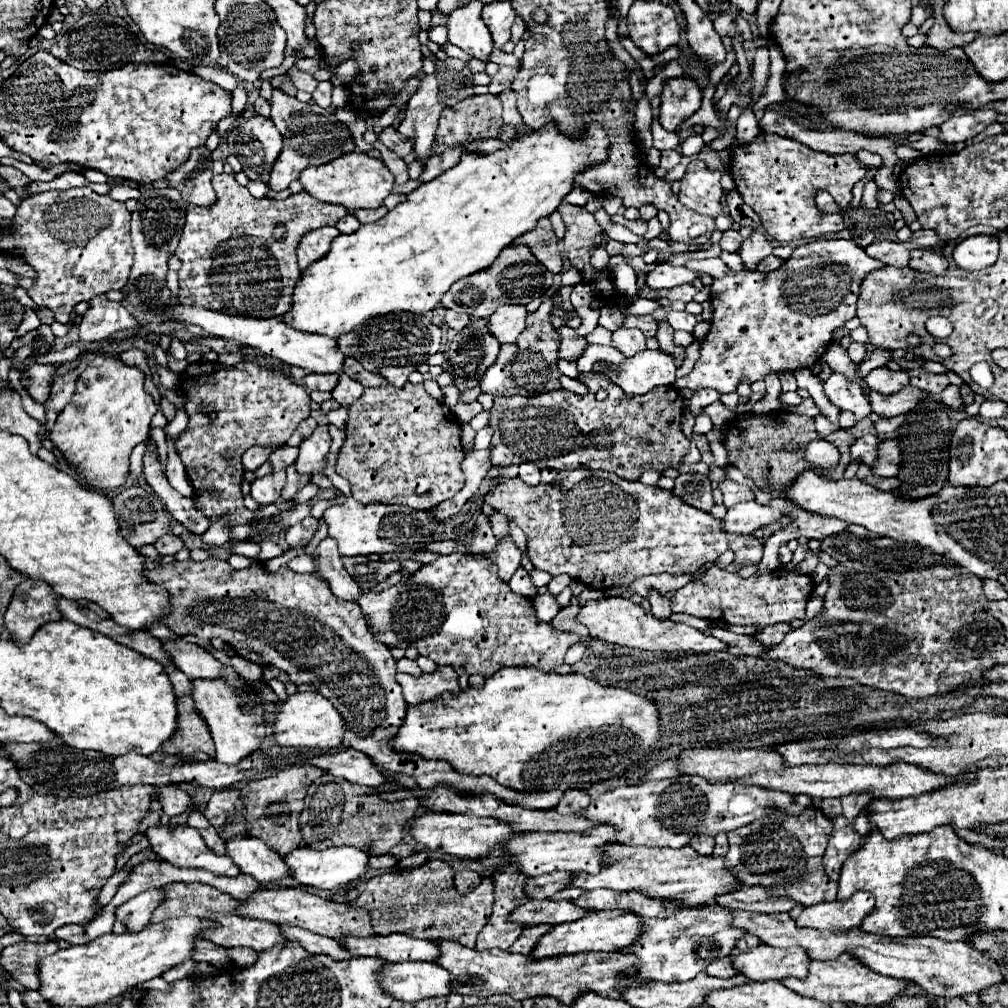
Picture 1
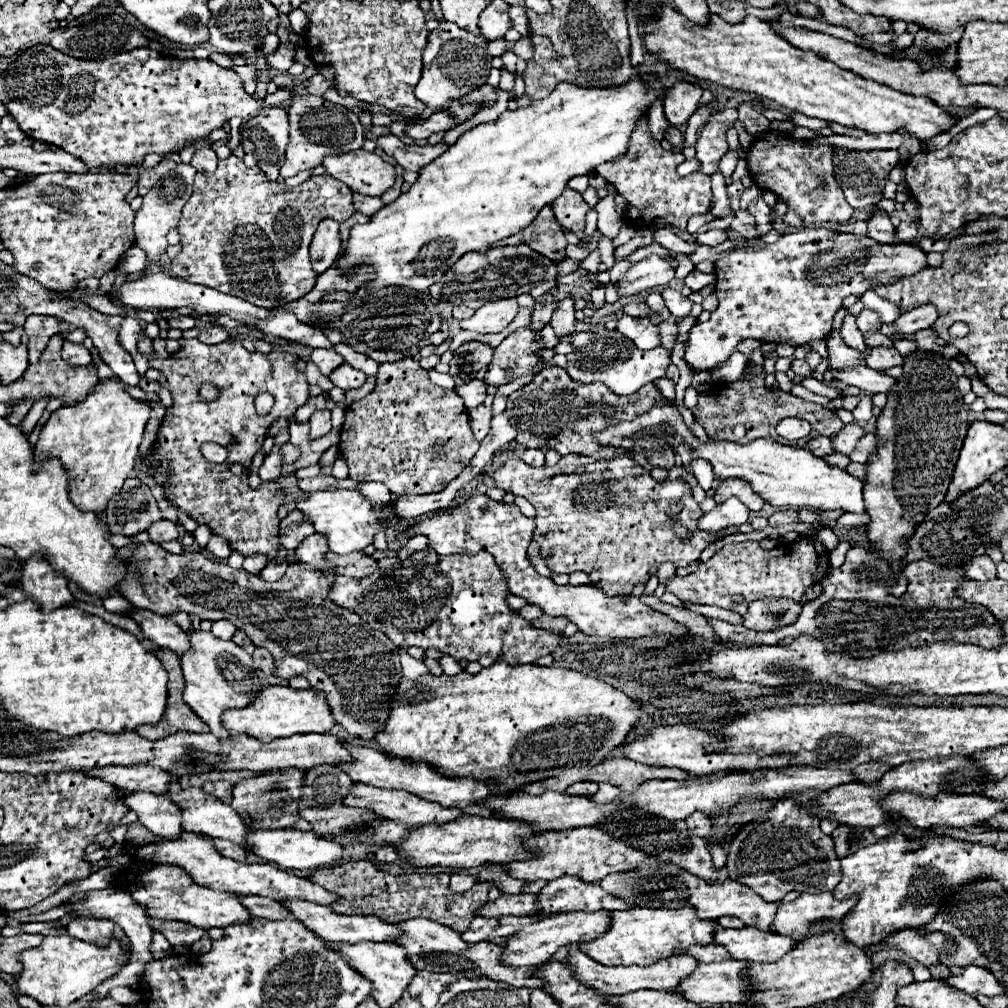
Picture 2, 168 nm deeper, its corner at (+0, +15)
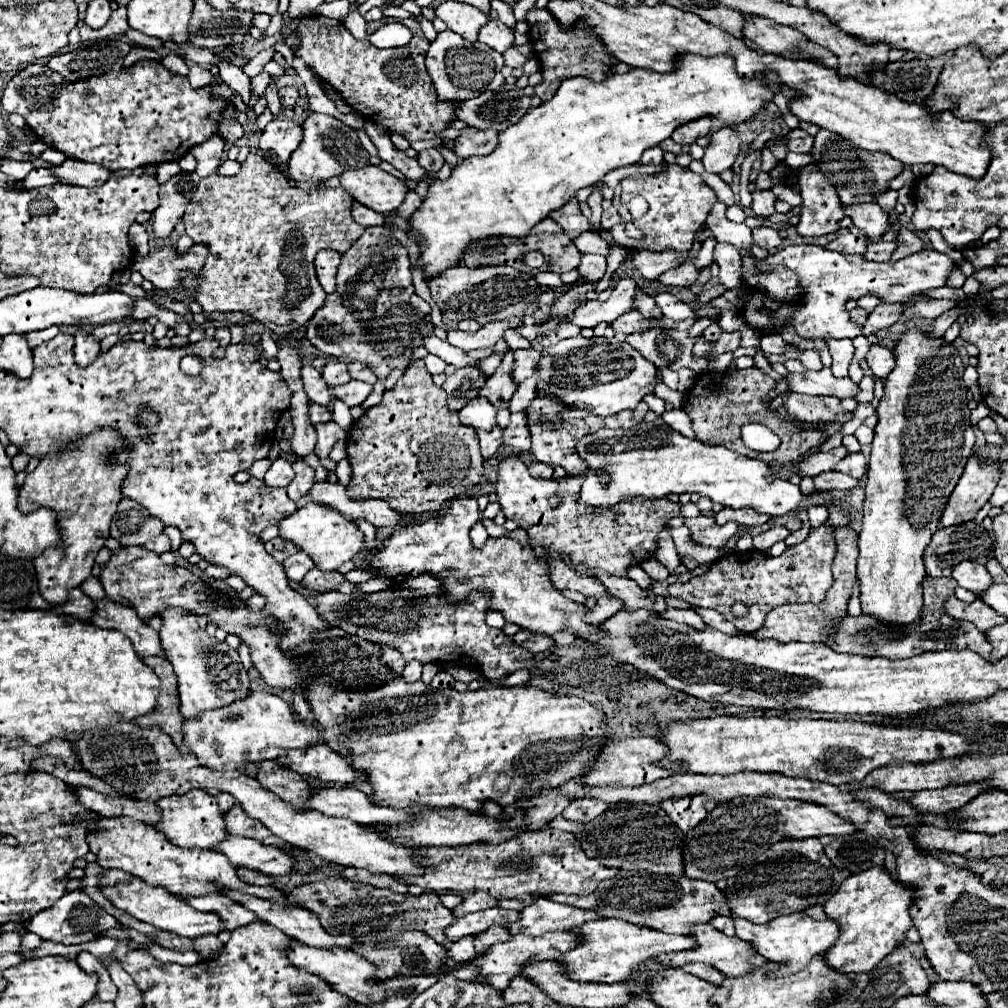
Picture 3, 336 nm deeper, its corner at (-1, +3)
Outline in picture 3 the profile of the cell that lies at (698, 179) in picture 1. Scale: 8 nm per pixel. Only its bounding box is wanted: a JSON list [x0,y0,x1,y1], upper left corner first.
[703,126,739,174]

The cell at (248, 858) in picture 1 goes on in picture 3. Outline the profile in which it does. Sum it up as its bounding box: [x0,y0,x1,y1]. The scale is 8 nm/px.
[157,790,229,848]

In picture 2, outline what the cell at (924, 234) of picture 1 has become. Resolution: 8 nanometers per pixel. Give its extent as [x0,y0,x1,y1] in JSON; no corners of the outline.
[895,221,918,241]

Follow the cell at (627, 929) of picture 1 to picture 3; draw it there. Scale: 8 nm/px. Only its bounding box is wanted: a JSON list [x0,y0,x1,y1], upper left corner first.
[477,932,583,990]

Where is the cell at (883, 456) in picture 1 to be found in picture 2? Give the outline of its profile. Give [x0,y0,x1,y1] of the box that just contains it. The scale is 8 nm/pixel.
[848,434,876,464]

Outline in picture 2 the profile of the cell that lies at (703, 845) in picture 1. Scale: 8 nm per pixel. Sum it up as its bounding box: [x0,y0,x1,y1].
[686,812,712,838]

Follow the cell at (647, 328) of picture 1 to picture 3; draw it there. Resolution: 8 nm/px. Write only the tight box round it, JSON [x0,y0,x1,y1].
[611,310,655,334]

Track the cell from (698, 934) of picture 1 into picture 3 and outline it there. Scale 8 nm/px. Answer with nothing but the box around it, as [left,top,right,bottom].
[561,918,697,982]

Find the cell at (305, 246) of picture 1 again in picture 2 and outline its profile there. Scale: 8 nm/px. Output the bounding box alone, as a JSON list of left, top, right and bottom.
[310,218,340,274]

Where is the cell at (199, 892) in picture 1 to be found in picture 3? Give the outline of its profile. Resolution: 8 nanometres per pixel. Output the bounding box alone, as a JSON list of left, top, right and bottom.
[99,870,223,938]

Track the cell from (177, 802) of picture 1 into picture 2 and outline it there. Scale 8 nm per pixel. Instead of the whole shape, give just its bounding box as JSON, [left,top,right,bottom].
[82,766,170,794]

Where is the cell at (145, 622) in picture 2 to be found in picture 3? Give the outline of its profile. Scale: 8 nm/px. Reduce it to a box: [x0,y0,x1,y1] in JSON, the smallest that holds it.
[91,598,165,658]

